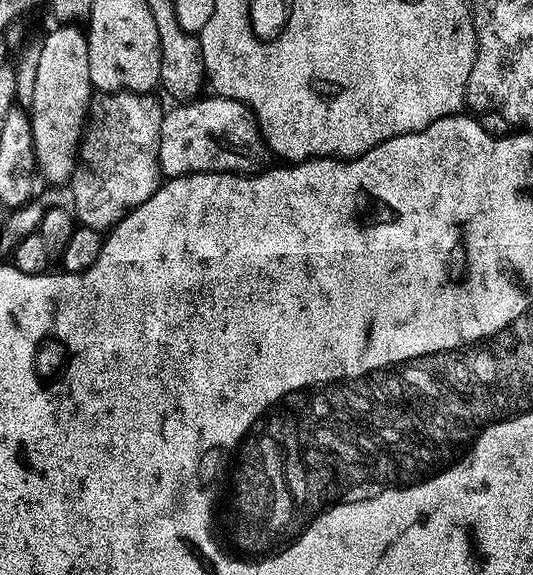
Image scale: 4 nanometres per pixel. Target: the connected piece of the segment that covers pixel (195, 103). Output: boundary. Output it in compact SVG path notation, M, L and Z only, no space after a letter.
M215 94L209 97L209 100L197 98L191 102L180 102L172 106L176 108L169 107L165 111L158 146L160 171L165 177L190 176L194 172L255 174L265 167L264 159L269 159L270 153L252 110L245 108L240 100L227 100L224 96Z

